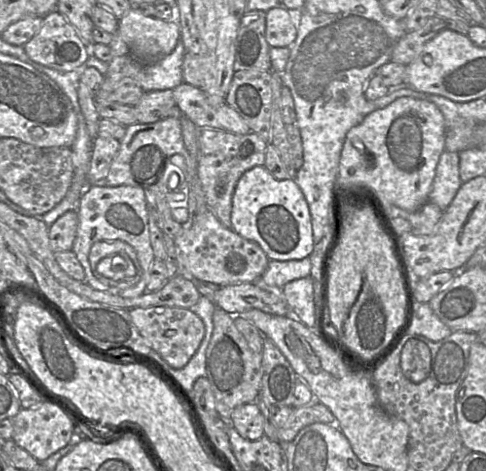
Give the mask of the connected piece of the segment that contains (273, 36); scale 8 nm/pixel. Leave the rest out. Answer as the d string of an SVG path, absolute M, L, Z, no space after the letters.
M274 7L266 12L265 38L270 47L290 47L297 32L289 9Z

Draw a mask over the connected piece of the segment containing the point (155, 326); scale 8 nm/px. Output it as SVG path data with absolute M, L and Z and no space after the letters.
M169 306L132 308L129 309L129 315L149 347L175 369L181 369L189 362L205 335L203 321L189 308Z

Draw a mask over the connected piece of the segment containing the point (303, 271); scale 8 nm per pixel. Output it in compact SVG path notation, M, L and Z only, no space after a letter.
M309 257L301 260L270 261L258 279L267 286L282 288L293 280L310 276L311 267Z

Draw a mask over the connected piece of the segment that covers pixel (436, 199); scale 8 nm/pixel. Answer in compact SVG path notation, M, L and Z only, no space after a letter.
M445 150L437 163L429 201L444 212L462 184L459 175L458 153Z

